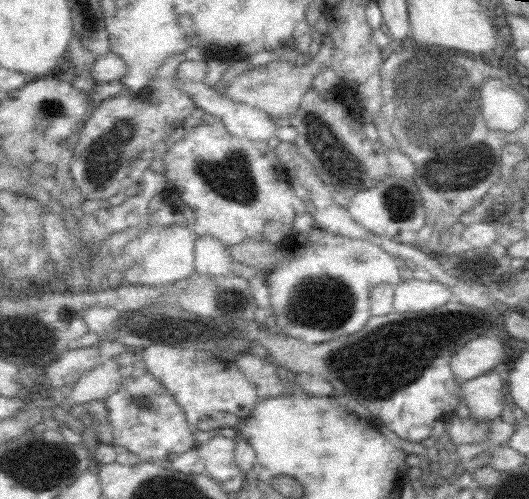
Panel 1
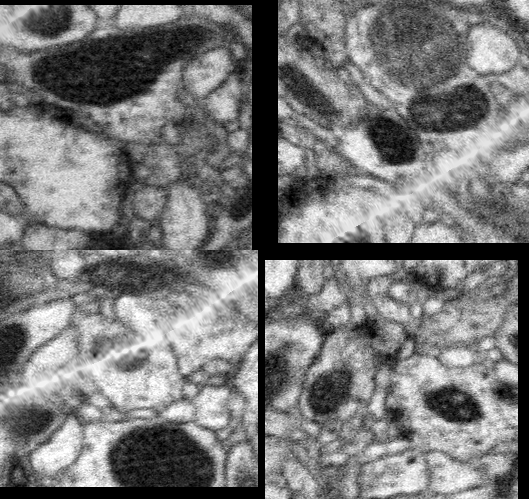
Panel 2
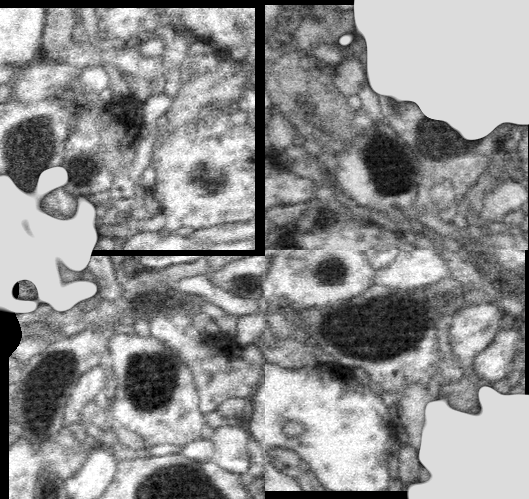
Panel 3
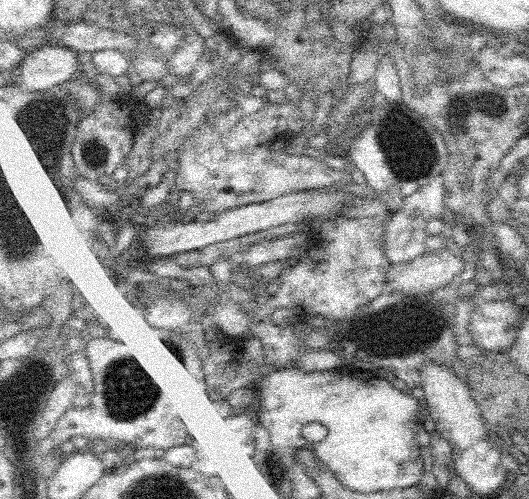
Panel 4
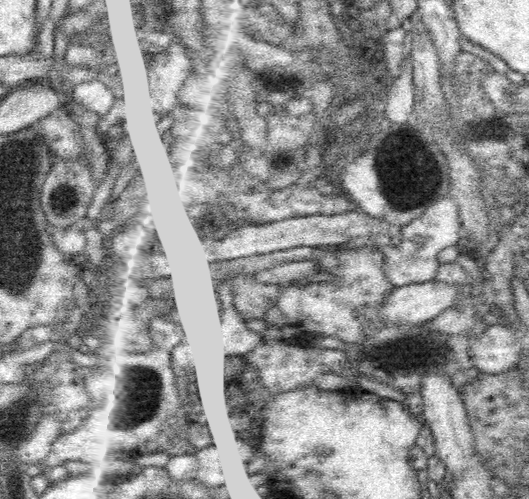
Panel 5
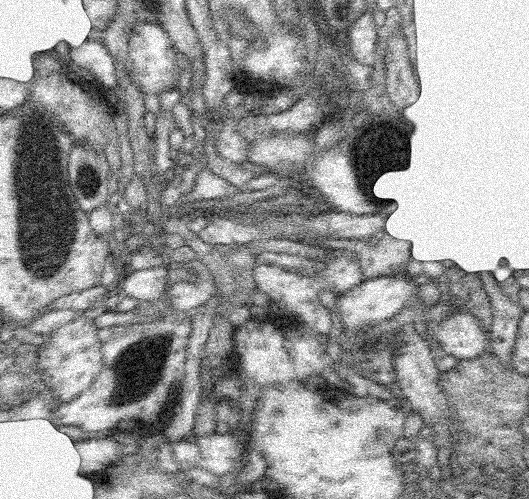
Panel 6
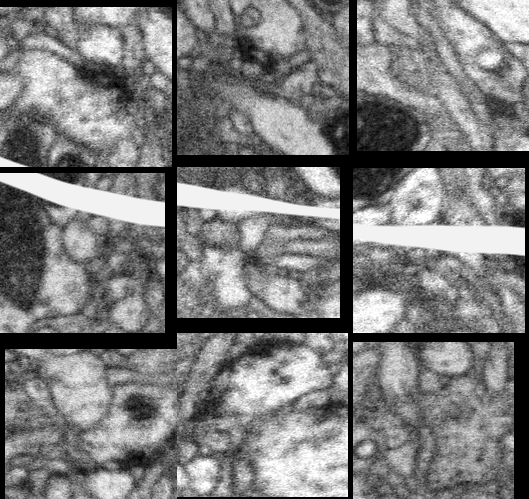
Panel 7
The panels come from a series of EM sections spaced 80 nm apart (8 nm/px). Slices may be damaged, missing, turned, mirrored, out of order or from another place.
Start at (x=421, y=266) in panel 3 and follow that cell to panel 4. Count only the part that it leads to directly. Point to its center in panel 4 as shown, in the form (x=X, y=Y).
(x=427, y=273)

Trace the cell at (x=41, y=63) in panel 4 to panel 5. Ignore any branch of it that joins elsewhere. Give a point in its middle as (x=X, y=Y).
(x=26, y=106)

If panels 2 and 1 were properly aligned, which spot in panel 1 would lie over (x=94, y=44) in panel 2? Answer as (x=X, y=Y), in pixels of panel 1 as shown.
(x=371, y=333)

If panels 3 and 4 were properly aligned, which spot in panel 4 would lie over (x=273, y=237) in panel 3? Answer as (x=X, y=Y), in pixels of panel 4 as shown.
(x=291, y=223)

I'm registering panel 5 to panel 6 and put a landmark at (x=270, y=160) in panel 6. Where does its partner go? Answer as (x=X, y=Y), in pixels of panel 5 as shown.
(x=295, y=157)

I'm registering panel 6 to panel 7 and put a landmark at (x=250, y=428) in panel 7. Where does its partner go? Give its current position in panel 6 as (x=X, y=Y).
(x=264, y=408)

